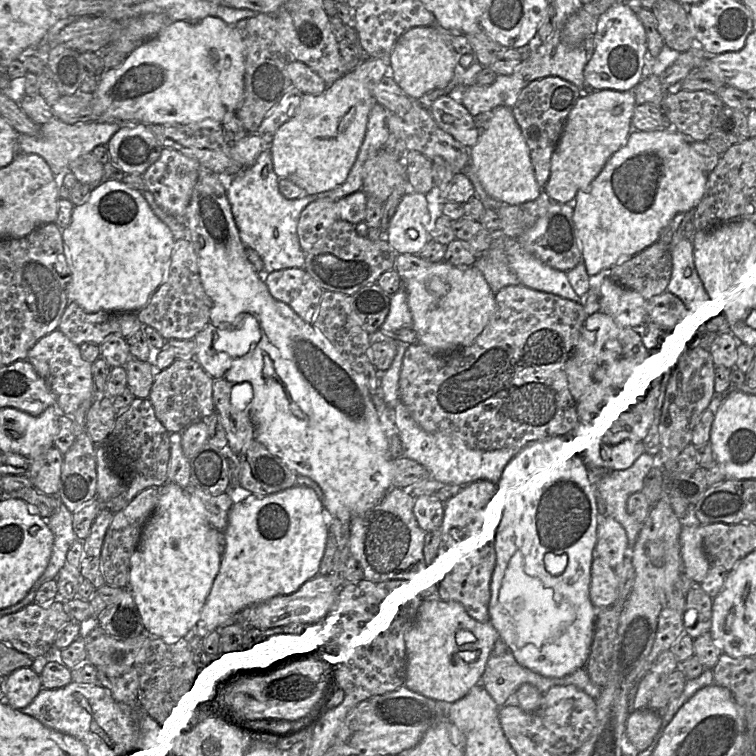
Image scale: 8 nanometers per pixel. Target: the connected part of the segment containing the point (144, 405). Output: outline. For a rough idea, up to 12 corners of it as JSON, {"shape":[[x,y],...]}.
{"shape":[[149,398],[116,416],[102,444],[125,490],[112,512],[168,482],[170,433]]}

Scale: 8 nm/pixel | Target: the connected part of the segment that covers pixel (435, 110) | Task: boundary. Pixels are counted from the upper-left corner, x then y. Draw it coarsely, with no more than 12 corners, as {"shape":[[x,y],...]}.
{"shape":[[440,96],[430,112],[437,125],[471,148],[480,133],[458,99]]}

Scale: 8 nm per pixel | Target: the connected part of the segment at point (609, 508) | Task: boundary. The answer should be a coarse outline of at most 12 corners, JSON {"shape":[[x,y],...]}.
{"shape":[[643,452],[595,480],[606,515],[625,530],[631,551],[641,524],[626,511],[657,456]]}

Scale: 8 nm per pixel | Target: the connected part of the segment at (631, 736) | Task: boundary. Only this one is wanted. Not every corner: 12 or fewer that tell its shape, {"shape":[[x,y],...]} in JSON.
{"shape":[[631,710],[625,735],[646,750],[660,732],[661,713]]}

